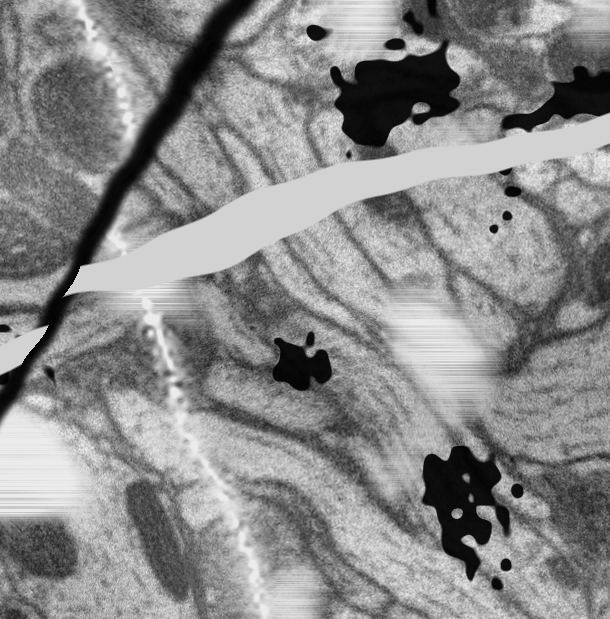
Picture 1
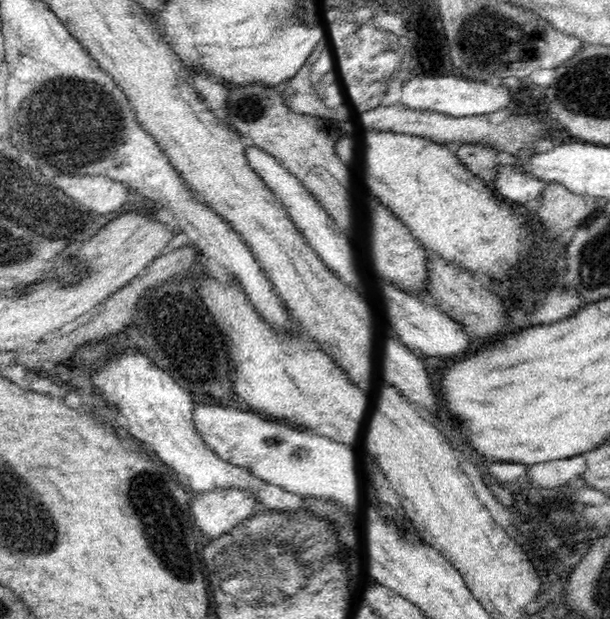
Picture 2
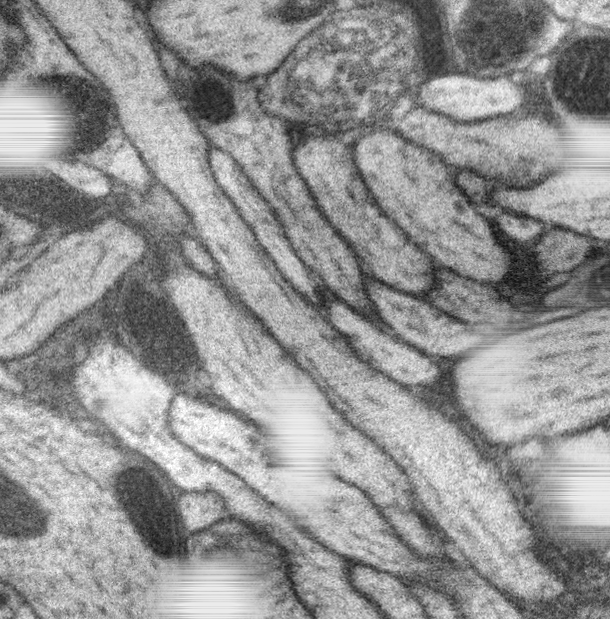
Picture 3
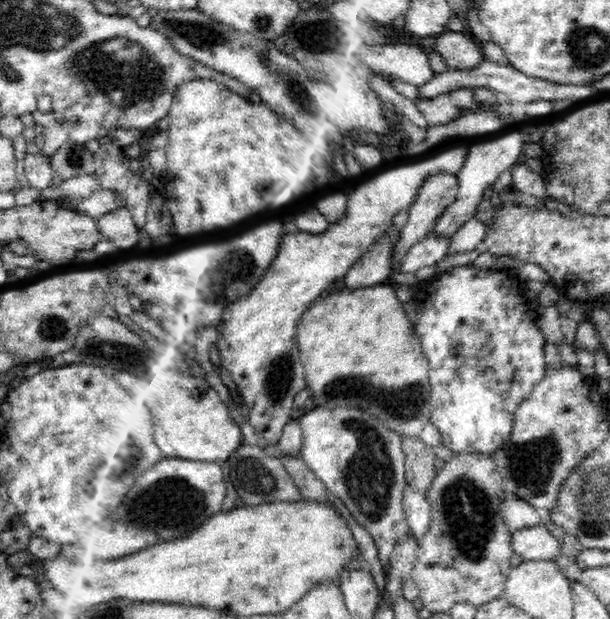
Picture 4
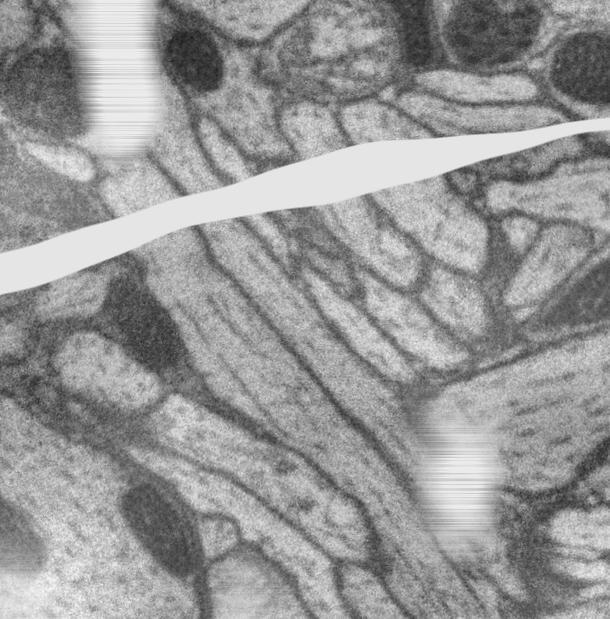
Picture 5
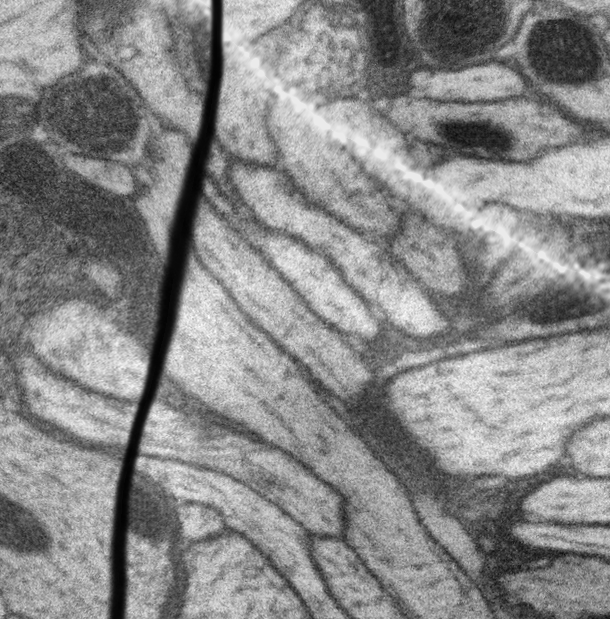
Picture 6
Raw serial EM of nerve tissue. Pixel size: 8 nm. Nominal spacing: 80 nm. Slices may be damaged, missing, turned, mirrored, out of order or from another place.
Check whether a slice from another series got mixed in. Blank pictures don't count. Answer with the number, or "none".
4

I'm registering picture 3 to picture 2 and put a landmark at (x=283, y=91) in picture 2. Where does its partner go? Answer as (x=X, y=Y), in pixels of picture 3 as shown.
(x=252, y=92)

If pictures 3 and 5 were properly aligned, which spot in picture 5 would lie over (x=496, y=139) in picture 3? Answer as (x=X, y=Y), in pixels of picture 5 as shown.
(x=494, y=118)

